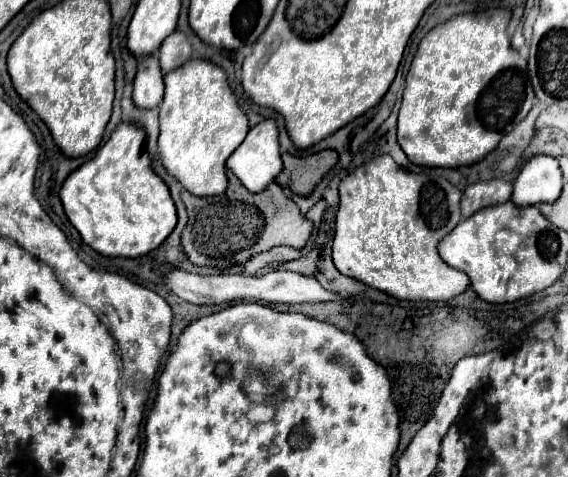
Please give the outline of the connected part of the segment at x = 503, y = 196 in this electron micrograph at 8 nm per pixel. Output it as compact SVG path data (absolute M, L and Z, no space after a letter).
M504 179L468 185L462 195L462 219L472 217L476 211L484 207L506 203L510 199L512 199L512 185Z

